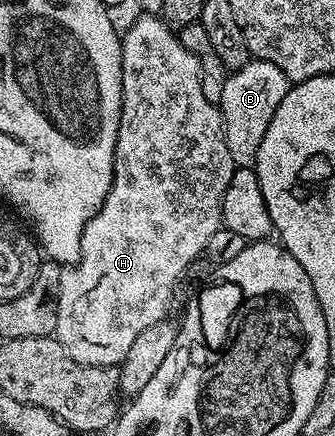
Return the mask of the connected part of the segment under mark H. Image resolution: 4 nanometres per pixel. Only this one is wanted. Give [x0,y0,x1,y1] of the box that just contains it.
[54,16,238,367]

